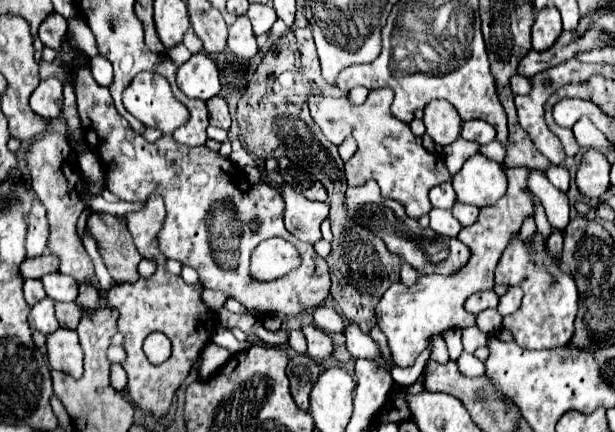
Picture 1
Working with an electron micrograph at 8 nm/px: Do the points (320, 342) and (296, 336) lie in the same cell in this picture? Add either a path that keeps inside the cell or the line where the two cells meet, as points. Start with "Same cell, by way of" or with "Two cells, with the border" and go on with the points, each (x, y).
Two cells, with the border (302, 330), (304, 332), (305, 338), (307, 339), (307, 355)

